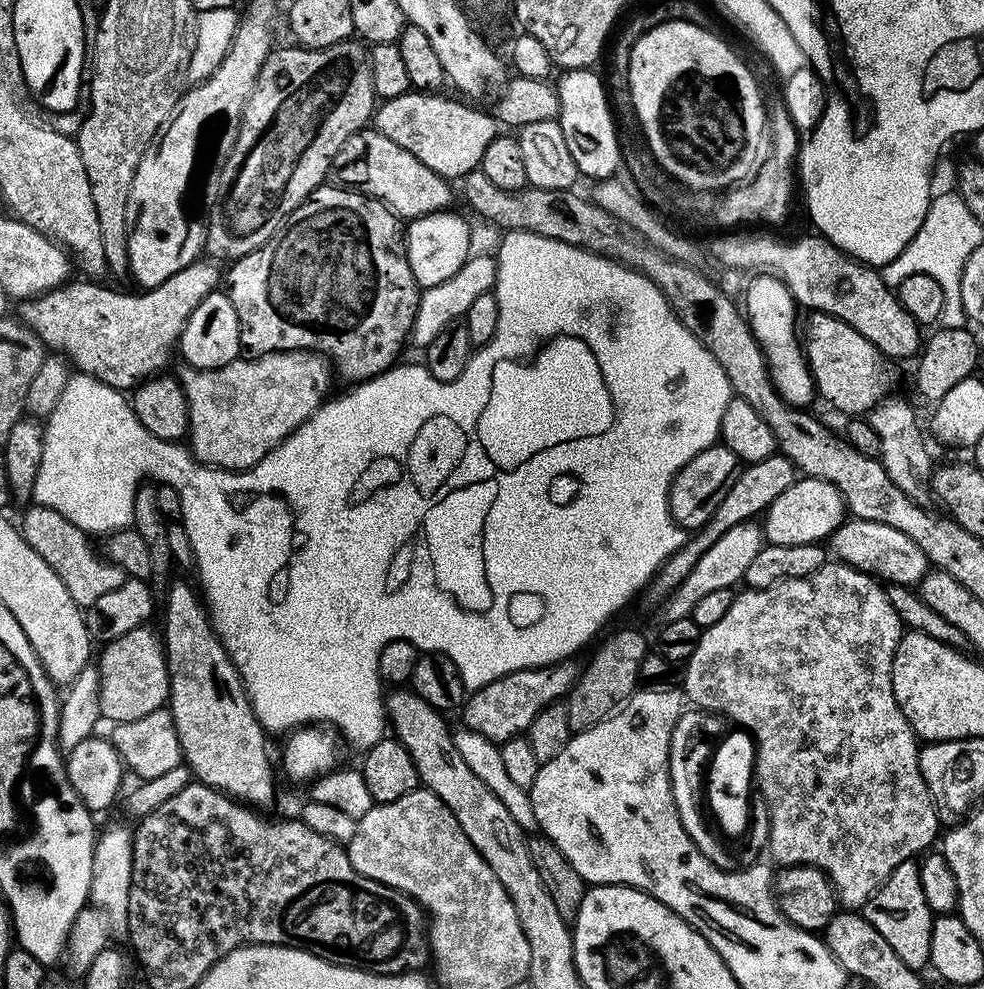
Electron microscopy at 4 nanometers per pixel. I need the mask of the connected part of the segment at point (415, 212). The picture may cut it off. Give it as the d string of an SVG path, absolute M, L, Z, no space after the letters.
M372 126L361 128L344 143L334 158L332 172L337 185L371 196L373 200L381 200L408 222L453 207L453 185L444 177L434 174L430 166L422 166L422 162L418 162L410 150L402 150L398 142L390 142L386 134L376 131Z

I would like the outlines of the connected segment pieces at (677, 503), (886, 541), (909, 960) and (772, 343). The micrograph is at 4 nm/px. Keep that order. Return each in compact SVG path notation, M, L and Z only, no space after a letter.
M717 442L711 448L702 450L682 470L677 476L672 478L672 489L668 495L668 505L672 511L672 519L685 530L699 530L704 523L718 510L722 498L734 486L738 473L741 471L742 462L722 442Z
M855 518L845 519L844 523L832 533L830 545L836 551L835 559L866 572L869 576L879 577L889 585L903 584L905 586L919 585L920 581L930 571L926 554L918 550L918 542L906 538L902 530L894 530L894 526L886 526L882 522L870 522Z
M915 859L902 862L902 866L898 866L898 870L890 874L890 878L886 878L882 887L865 902L862 915L886 938L887 944L902 958L906 966L915 970L929 967L930 930L934 914L923 894L920 865Z
M752 288L745 294L744 304L742 300L742 308L746 313L746 319L752 328L754 338L760 344L764 357L768 359L768 369L772 375L776 393L790 406L807 409L809 407L808 403L811 402L812 396L817 395L817 391L812 379L812 370L808 367L808 361L802 351L802 340L798 335L798 324L796 328L796 312L798 313L798 308L792 297L787 294L772 296L772 292L768 288Z

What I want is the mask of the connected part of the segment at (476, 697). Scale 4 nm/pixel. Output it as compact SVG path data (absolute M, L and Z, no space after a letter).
M565 658L558 664L549 664L546 668L527 668L511 672L505 676L489 679L476 693L465 699L462 709L463 727L480 732L482 738L490 738L490 742L502 745L508 740L515 740L538 718L542 710L551 704L563 701L581 674L579 667L572 665L571 659Z

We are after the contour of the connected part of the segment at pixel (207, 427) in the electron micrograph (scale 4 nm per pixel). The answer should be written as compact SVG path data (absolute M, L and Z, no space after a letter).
M267 352L265 356L237 358L226 366L218 366L217 368L184 366L181 369L181 372L178 372L178 379L181 386L184 387L186 402L188 403L188 435L186 440L187 443L192 443L192 448L190 448L191 455L195 456L200 463L206 464L210 468L223 468L225 472L244 472L248 468L253 468L258 462L262 462L262 458L266 458L266 454L270 454L270 450L278 447L292 431L296 428L301 428L318 411L322 398L329 395L327 392L328 387L332 384L332 376L334 380L333 365L319 352Z

